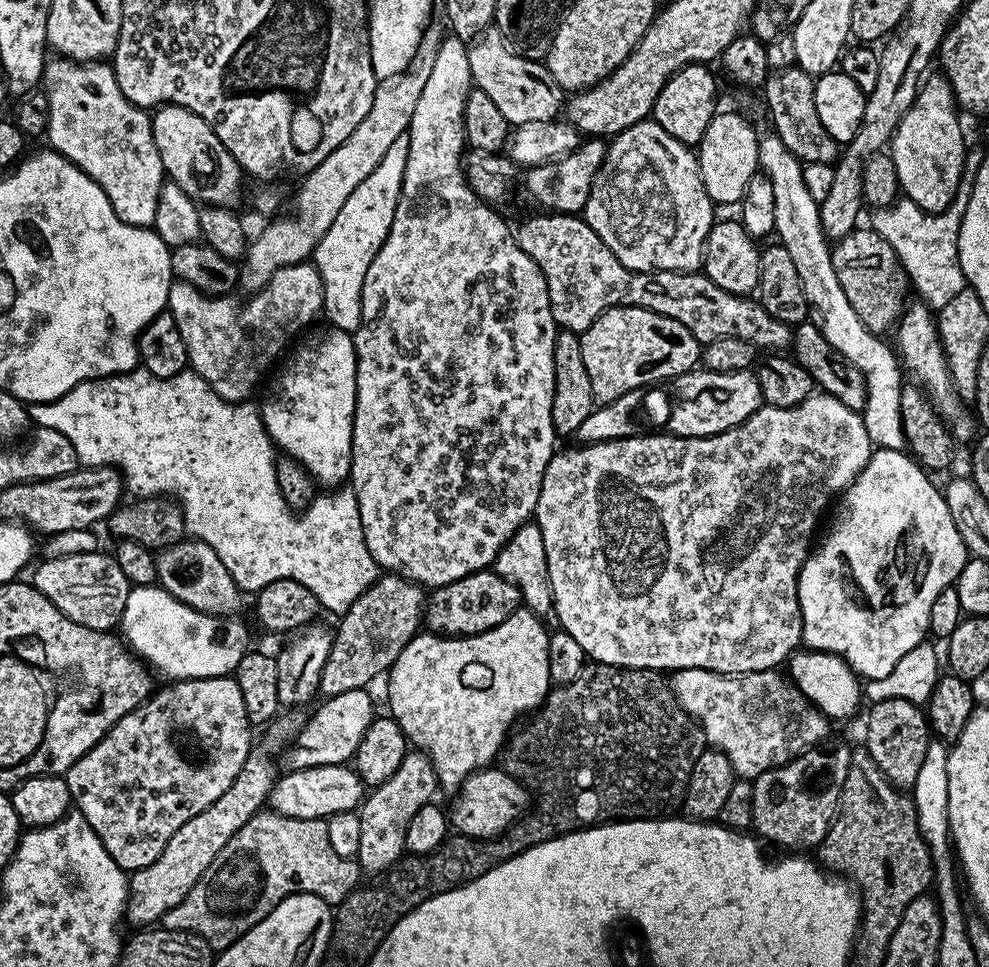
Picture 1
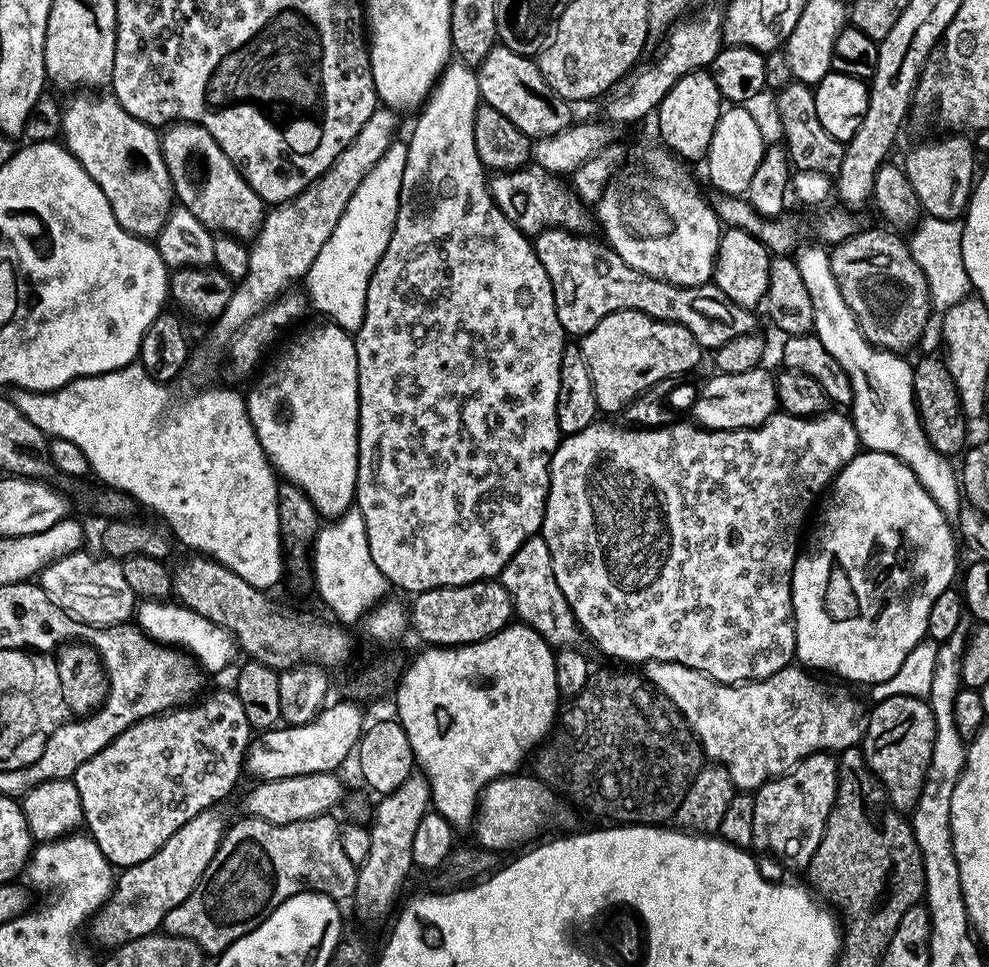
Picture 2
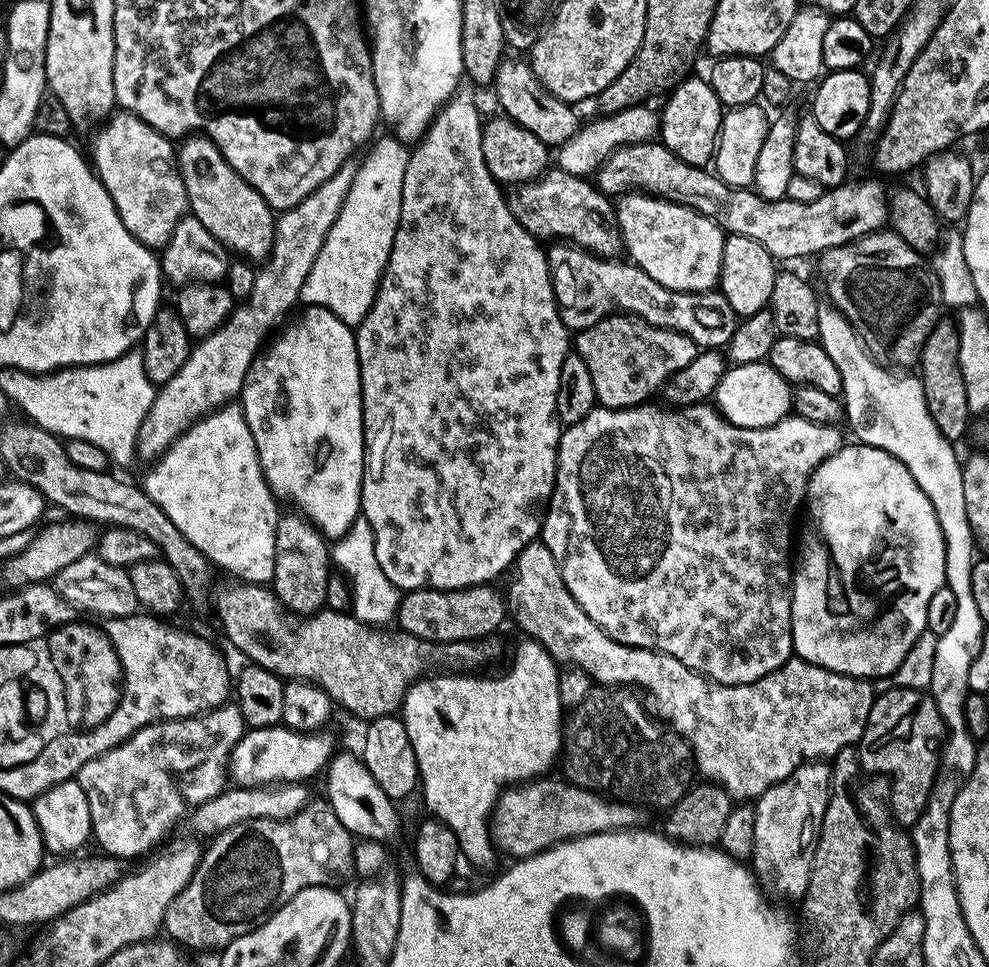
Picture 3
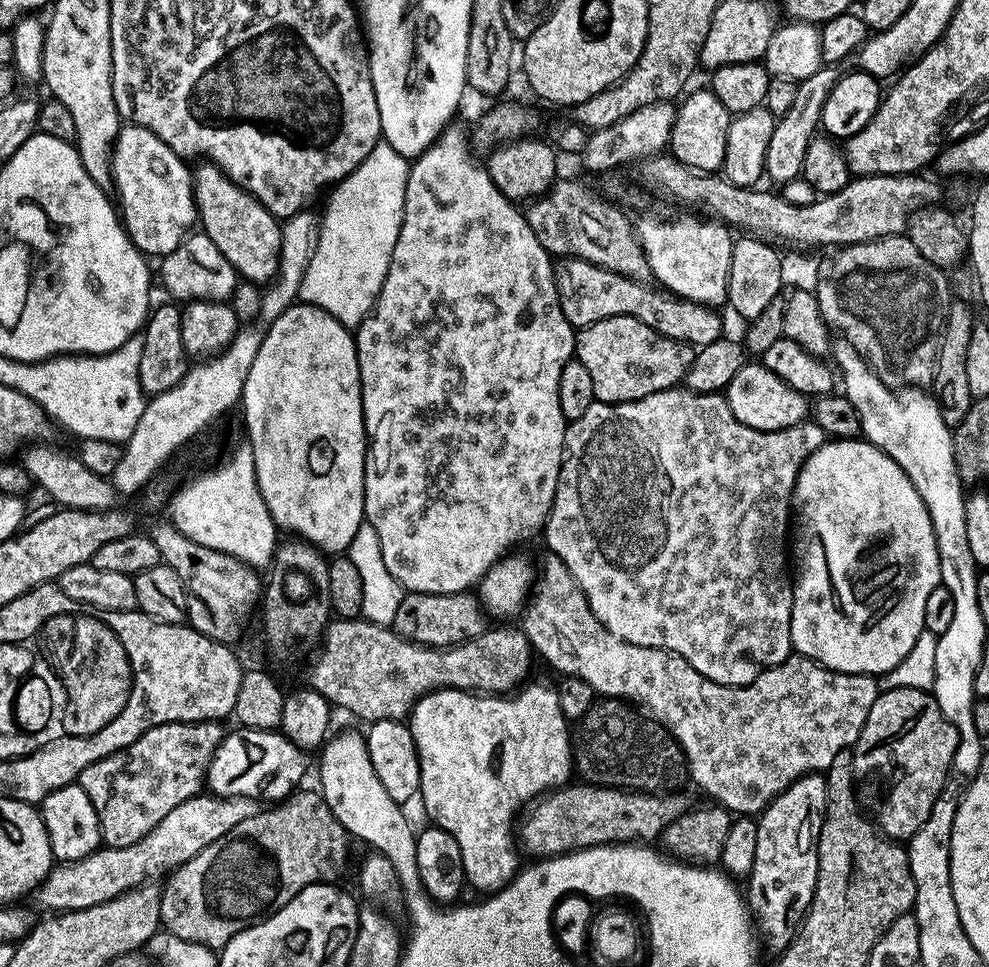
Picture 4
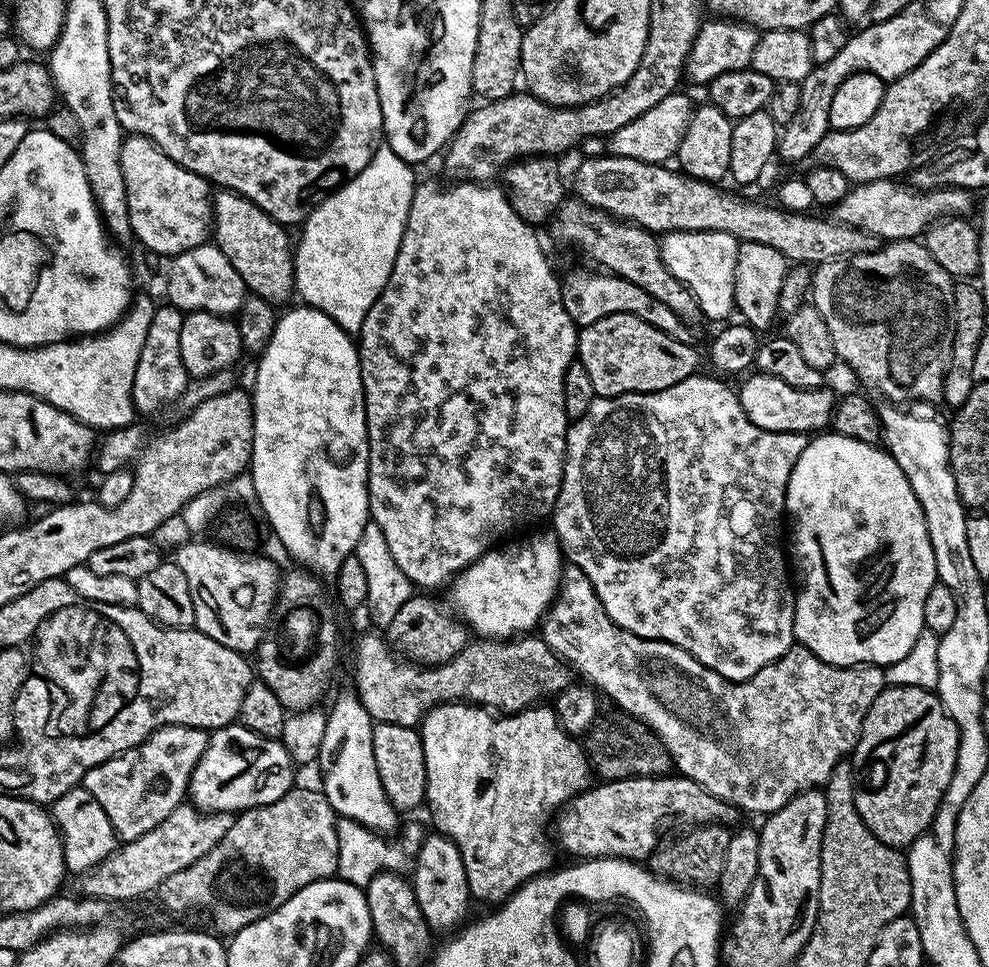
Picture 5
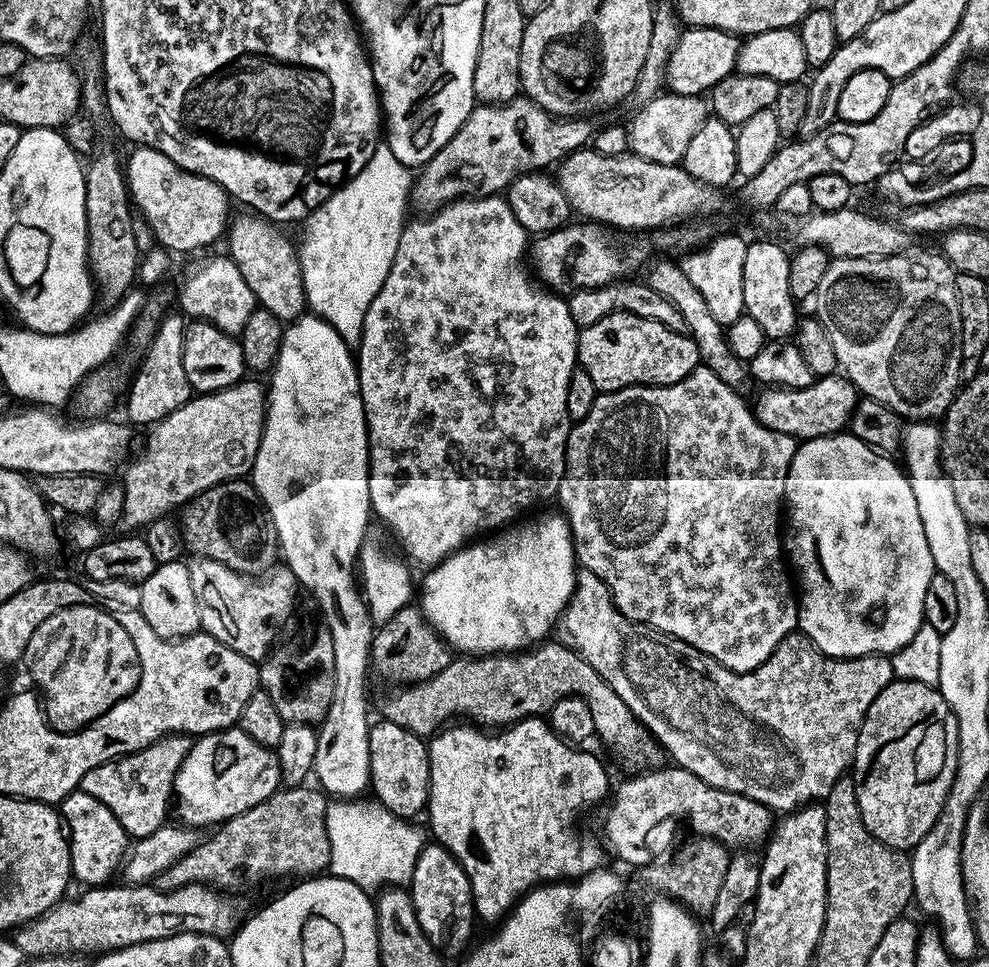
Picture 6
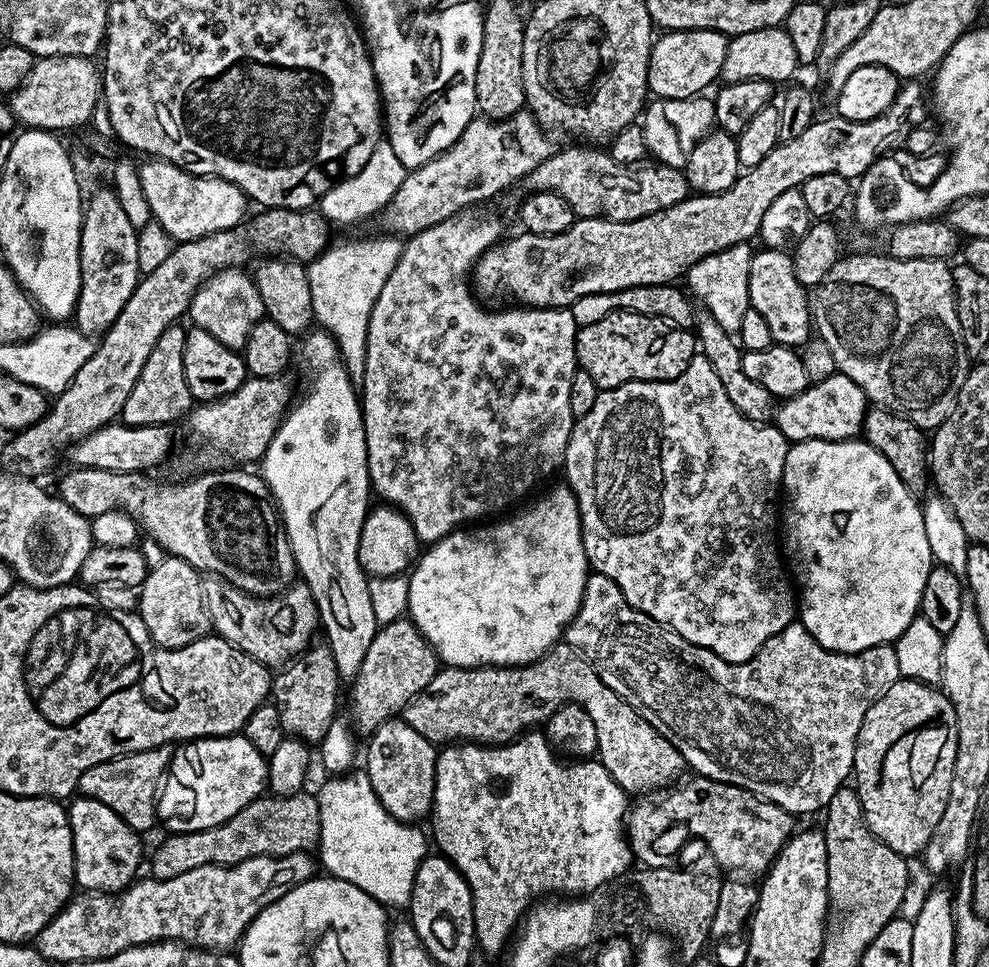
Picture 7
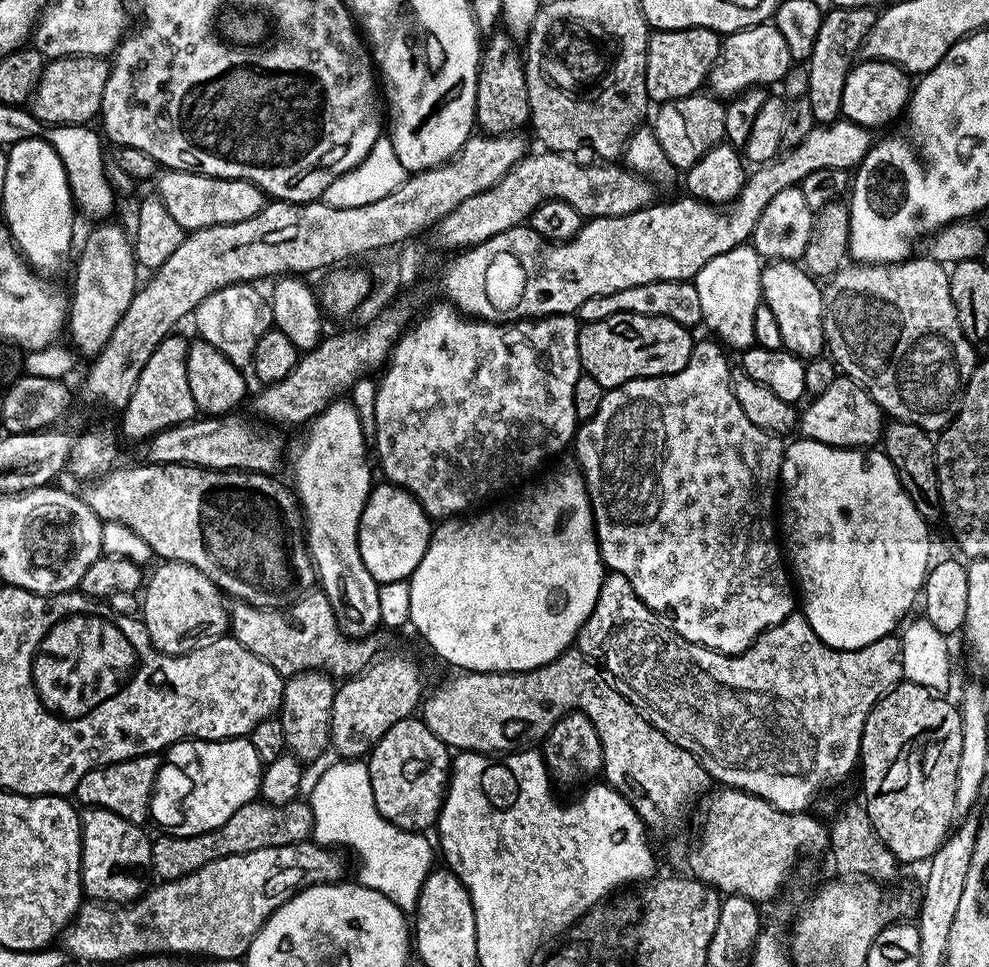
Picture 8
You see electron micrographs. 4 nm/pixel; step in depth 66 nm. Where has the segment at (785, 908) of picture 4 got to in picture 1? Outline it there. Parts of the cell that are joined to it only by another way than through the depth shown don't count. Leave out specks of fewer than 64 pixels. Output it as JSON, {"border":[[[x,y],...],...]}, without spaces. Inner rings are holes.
{"border":[[[829,738],[782,766],[763,772],[752,781],[754,818],[752,828],[761,841],[781,844],[784,850],[815,849],[824,841],[828,825],[840,805],[846,770],[850,770],[853,745]]]}

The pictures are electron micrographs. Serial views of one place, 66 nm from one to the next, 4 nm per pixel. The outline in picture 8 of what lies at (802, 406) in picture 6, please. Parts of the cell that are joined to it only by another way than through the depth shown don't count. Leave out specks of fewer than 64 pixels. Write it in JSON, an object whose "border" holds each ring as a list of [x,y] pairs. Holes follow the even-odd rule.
{"border":[[[836,379],[827,390],[822,390],[822,394],[811,397],[807,404],[808,409],[805,412],[803,409],[798,416],[798,432],[801,437],[817,440],[835,448],[857,450],[881,443],[886,427],[885,413],[881,412],[869,392],[853,380]]]}

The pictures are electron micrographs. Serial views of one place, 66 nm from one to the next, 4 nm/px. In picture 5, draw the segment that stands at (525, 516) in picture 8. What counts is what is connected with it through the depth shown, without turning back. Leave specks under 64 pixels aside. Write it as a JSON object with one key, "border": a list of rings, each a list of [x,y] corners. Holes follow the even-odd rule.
{"border":[[[555,535],[528,536],[525,540],[516,540],[513,544],[508,542],[493,546],[483,552],[473,564],[464,568],[451,581],[452,604],[461,620],[477,637],[490,640],[507,640],[521,634],[528,634],[532,628],[541,623],[545,612],[552,606],[556,593],[560,590],[560,578],[566,561],[561,553],[560,544]]]}

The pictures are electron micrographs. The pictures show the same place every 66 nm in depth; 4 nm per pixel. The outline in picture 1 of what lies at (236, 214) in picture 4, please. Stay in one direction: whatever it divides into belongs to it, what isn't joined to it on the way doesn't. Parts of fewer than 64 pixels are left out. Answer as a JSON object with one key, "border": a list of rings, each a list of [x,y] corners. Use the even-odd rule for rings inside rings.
{"border":[[[161,104],[151,113],[154,146],[158,146],[158,158],[162,158],[165,177],[177,184],[197,205],[212,205],[235,209],[240,200],[240,176],[238,161],[222,146],[218,134],[198,114],[177,104]]]}

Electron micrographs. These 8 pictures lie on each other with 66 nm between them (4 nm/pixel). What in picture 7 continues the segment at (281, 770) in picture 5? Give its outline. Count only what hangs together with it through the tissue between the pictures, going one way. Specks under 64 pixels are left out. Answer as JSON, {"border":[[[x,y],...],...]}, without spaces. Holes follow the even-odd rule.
{"border":[[[243,734],[230,736],[205,736],[203,740],[190,740],[181,743],[173,751],[168,771],[156,802],[156,814],[161,825],[168,827],[169,833],[197,832],[224,824],[238,810],[242,810],[252,800],[257,800],[268,783],[268,761],[262,753],[254,750],[246,742]]]}

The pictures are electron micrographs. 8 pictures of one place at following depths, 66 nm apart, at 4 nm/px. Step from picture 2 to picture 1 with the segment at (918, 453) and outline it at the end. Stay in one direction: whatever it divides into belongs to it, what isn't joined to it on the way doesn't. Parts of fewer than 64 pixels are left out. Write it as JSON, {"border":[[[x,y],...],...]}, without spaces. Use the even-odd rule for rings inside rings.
{"border":[[[774,134],[761,135],[758,158],[759,171],[767,176],[774,186],[774,226],[779,243],[790,254],[794,267],[798,269],[798,279],[802,282],[802,291],[806,293],[808,303],[808,320],[818,330],[822,330],[822,338],[842,354],[864,376],[866,382],[866,402],[864,403],[864,425],[866,434],[870,434],[876,448],[905,447],[902,430],[902,392],[906,384],[900,377],[902,364],[894,351],[893,345],[877,333],[871,332],[854,314],[854,306],[850,306],[850,298],[842,291],[842,282],[838,282],[838,274],[834,274],[832,248],[826,239],[820,222],[820,205],[810,198],[806,184],[802,182],[804,165]]]}

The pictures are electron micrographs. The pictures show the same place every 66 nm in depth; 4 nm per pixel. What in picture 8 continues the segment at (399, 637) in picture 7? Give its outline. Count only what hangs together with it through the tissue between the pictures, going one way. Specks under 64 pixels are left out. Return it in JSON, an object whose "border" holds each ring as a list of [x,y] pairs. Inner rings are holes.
{"border":[[[392,652],[389,656],[377,655],[372,663],[356,676],[345,679],[337,687],[334,694],[334,710],[330,718],[330,734],[332,735],[331,751],[337,752],[337,757],[345,760],[358,760],[367,757],[372,747],[379,742],[382,734],[394,726],[394,722],[402,722],[413,715],[412,712],[421,707],[422,697],[425,695],[424,676],[420,673],[420,664],[403,656],[400,652]]]}

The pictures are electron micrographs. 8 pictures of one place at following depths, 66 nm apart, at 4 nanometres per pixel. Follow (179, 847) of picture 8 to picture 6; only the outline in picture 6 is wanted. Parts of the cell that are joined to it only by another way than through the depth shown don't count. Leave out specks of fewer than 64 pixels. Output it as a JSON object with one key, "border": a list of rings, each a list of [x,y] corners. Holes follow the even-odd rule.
{"border":[[[281,787],[270,798],[258,802],[258,806],[250,806],[250,810],[225,820],[209,840],[201,839],[190,854],[162,870],[162,874],[156,876],[155,887],[162,892],[173,892],[187,884],[207,884],[217,890],[232,890],[228,888],[244,888],[247,884],[256,884],[271,876],[288,876],[291,872],[297,872],[300,878],[312,878],[323,873],[330,862],[330,834],[326,834],[326,810],[330,800],[319,787],[308,787]]]}

